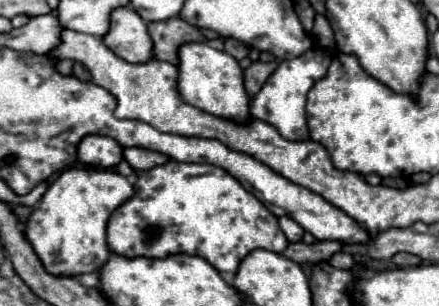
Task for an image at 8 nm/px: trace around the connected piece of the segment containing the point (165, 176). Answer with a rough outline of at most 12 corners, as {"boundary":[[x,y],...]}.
{"boundary":[[213,164],[139,174],[107,222],[113,252],[193,254],[219,272],[277,218]]}

